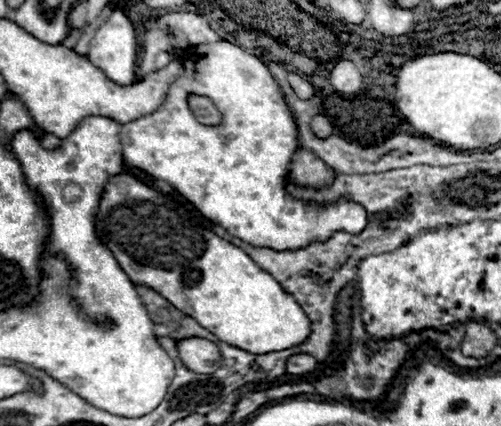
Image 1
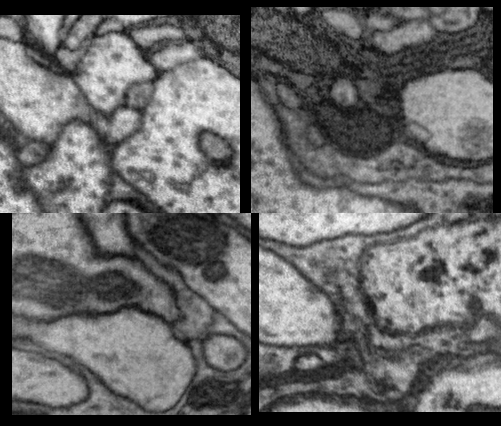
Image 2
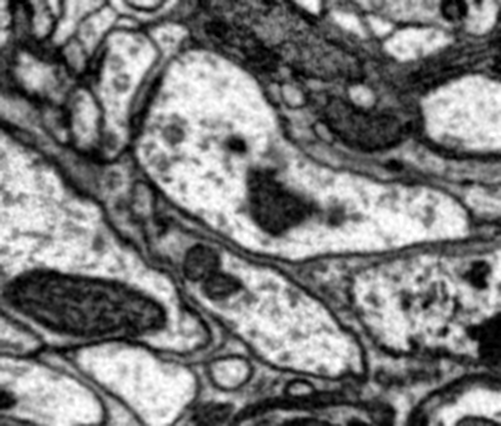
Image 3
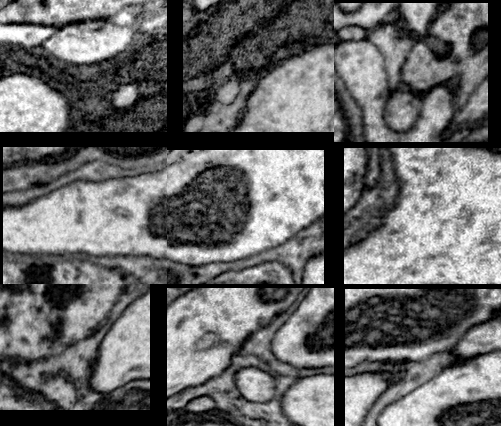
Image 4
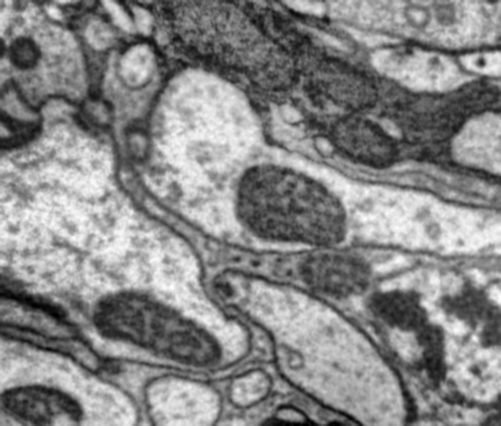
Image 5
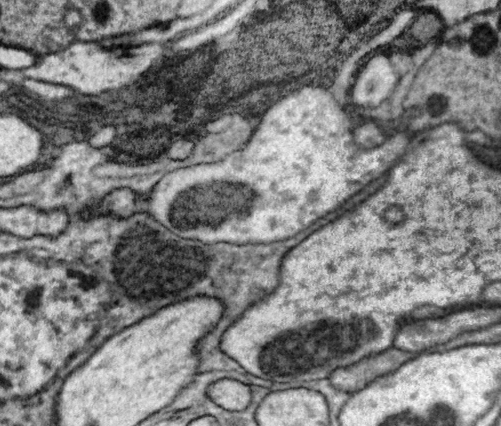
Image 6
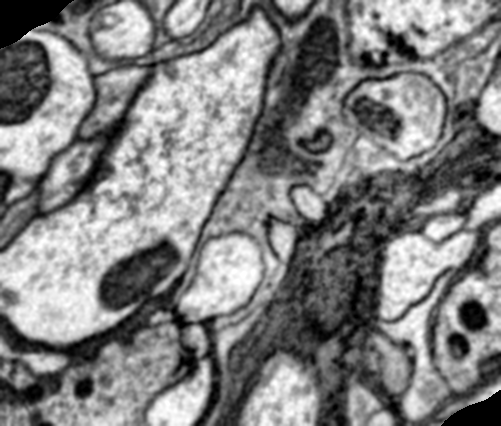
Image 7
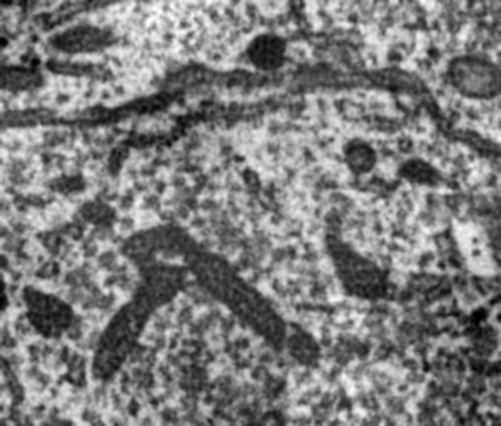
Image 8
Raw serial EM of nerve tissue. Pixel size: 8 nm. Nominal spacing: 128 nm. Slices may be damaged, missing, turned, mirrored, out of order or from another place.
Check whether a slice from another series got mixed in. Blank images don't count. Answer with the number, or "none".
8

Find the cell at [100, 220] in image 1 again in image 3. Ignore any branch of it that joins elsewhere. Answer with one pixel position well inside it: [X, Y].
[285, 326]

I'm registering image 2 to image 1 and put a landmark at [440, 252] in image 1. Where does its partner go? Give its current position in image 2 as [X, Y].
[448, 237]

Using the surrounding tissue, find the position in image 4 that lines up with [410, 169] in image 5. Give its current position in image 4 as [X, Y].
[94, 166]

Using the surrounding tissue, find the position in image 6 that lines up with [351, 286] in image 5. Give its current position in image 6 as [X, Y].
[146, 281]

